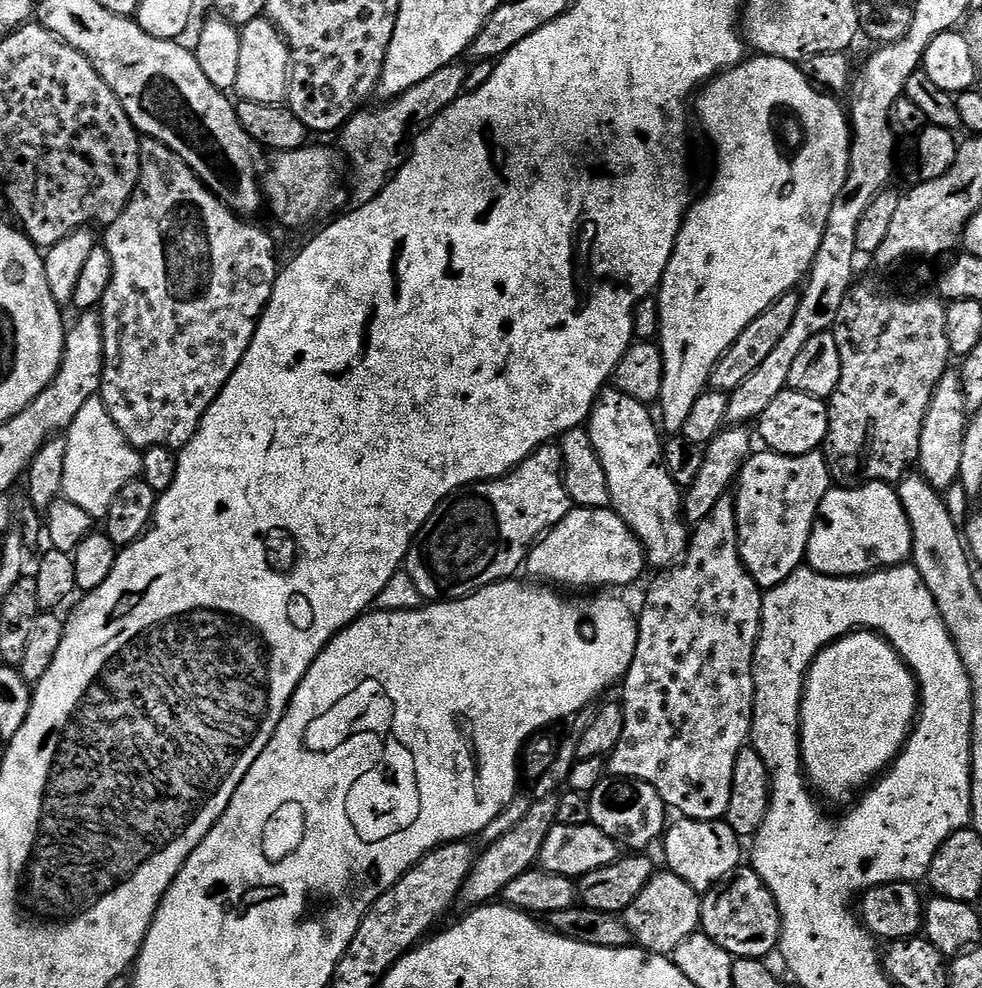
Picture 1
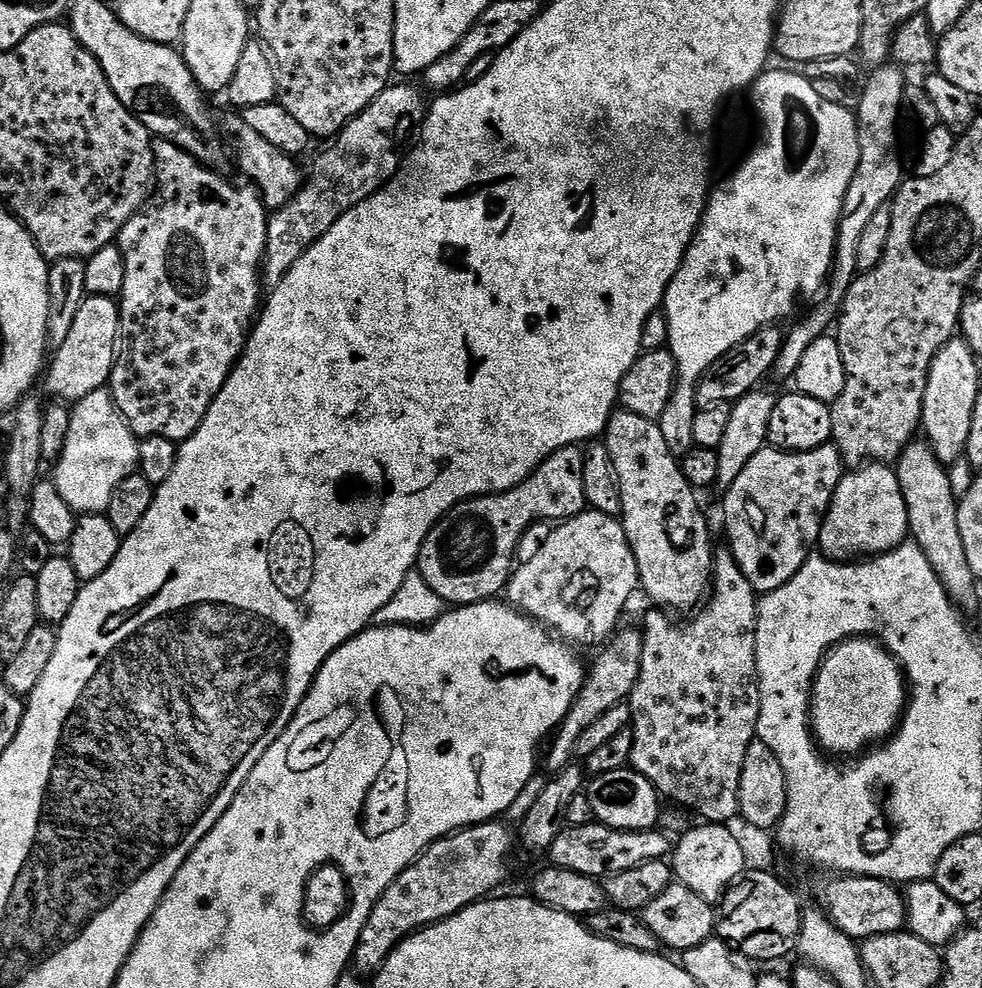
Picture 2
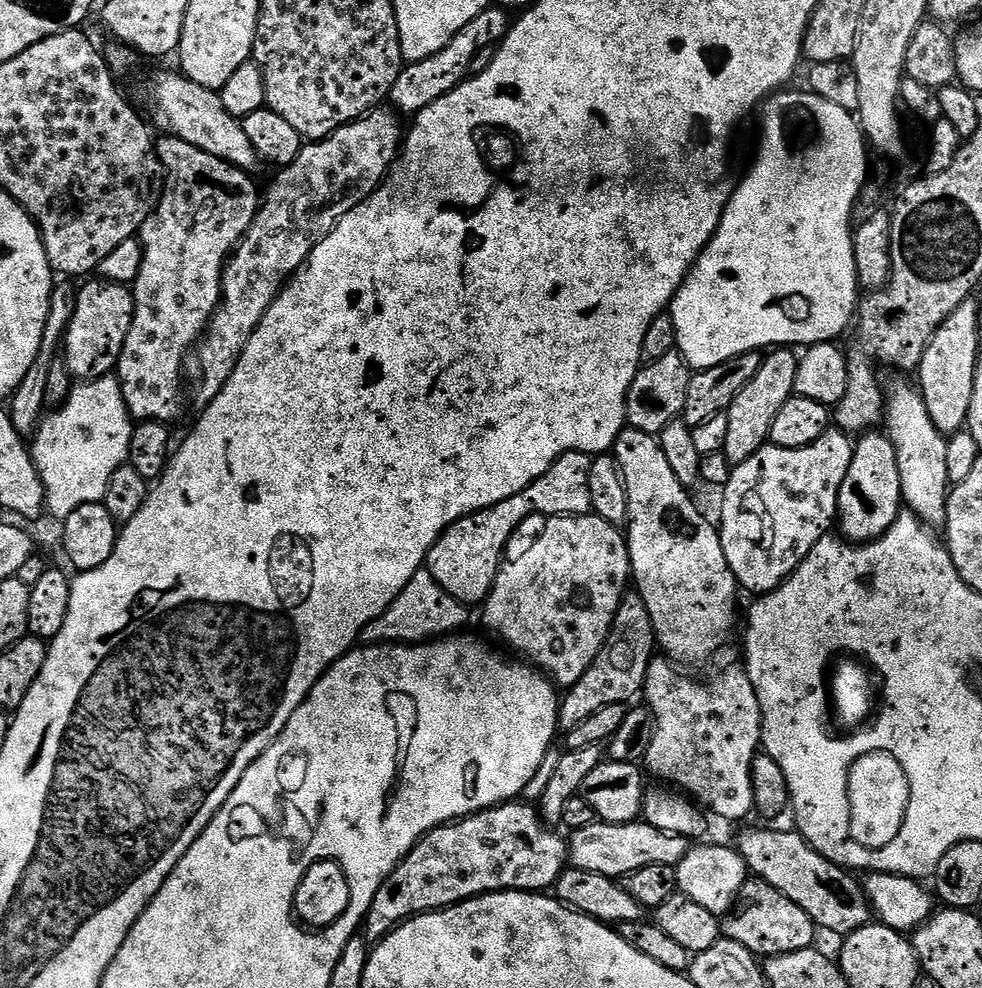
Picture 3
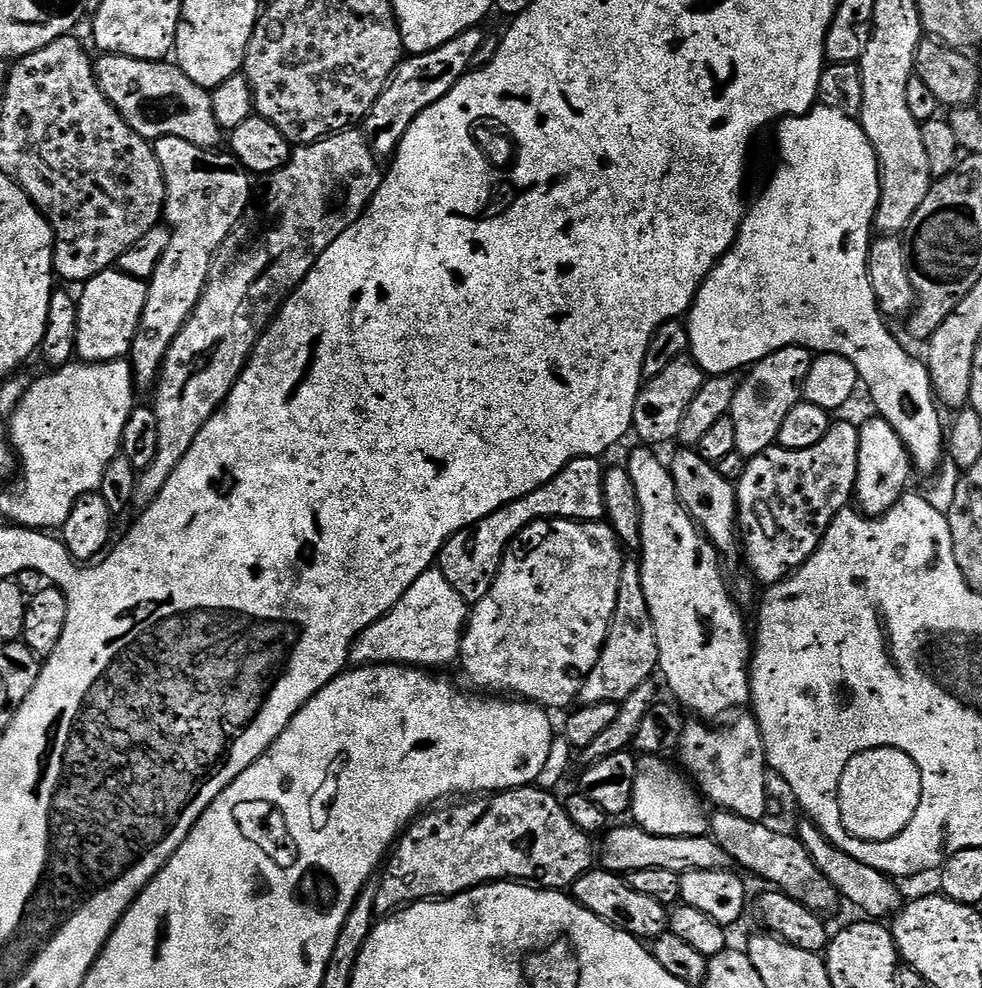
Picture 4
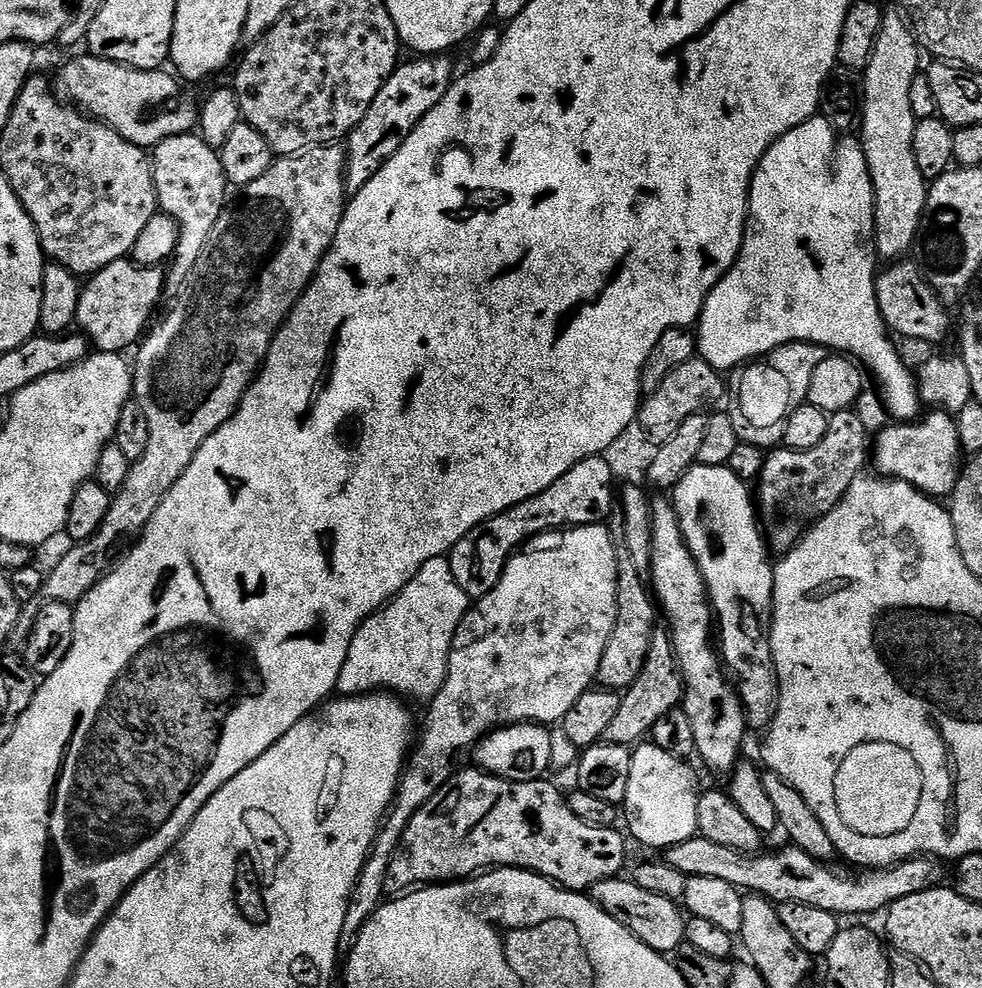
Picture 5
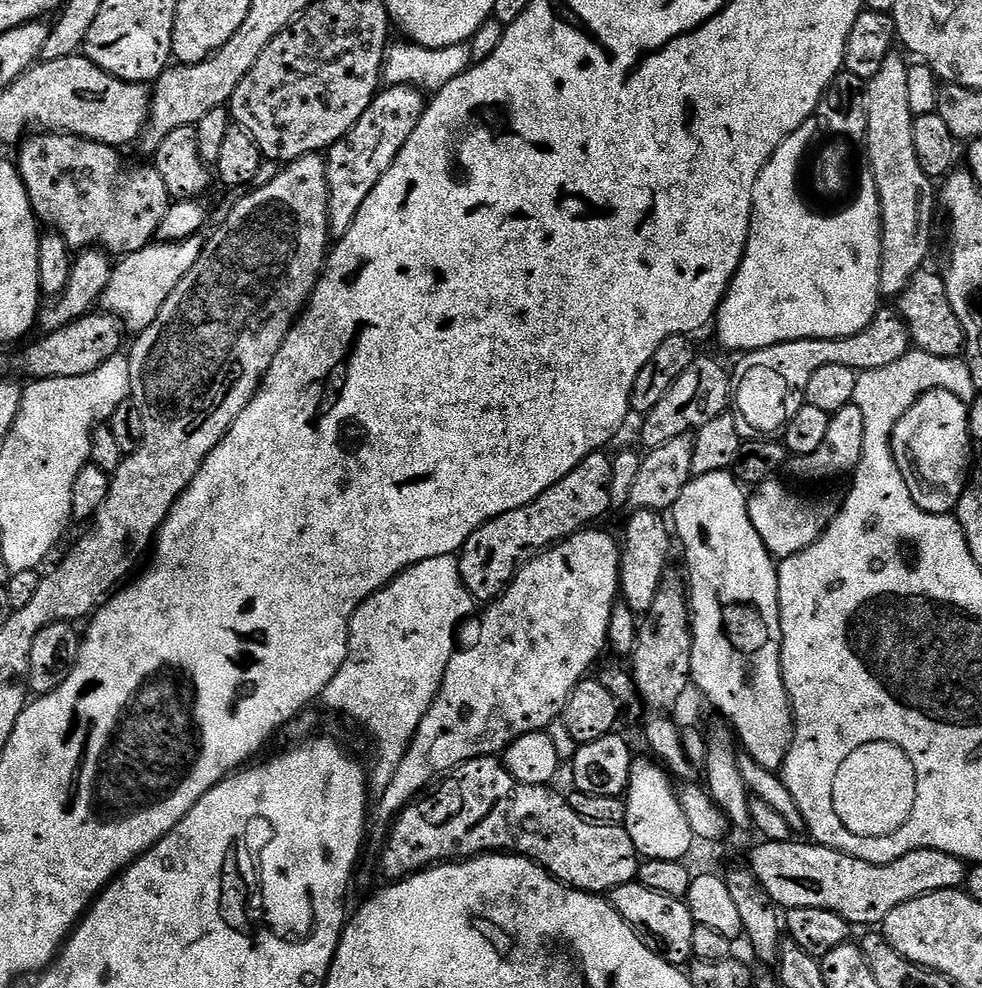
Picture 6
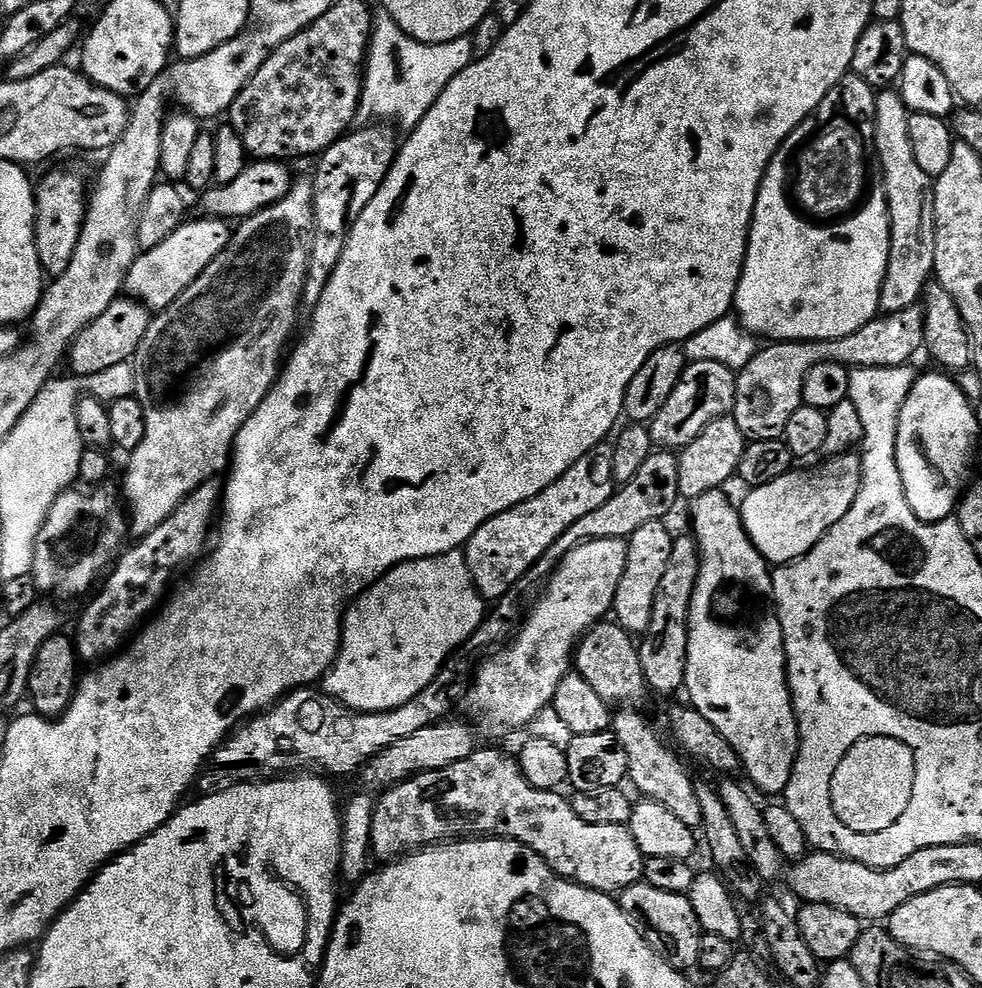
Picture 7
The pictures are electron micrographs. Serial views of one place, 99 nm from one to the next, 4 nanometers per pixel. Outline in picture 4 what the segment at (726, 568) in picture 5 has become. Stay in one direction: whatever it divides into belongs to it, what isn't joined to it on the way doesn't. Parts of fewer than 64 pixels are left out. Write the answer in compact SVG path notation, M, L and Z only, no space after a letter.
M681 447L680 453L670 460L672 477L678 498L686 506L700 531L707 536L716 551L721 554L737 551L738 521L736 519L736 486L733 481L722 478L715 464L706 462L691 448Z

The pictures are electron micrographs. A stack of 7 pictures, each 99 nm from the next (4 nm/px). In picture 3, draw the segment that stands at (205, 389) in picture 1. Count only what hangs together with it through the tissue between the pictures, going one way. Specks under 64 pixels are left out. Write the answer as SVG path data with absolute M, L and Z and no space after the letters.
M161 135L156 140L156 153L160 156L160 166L164 175L162 191L159 193L155 208L148 215L146 222L141 226L138 233L139 242L144 248L142 270L138 270L138 278L130 288L132 301L134 302L134 314L130 322L130 334L126 334L126 342L122 346L120 361L116 364L115 375L119 379L122 398L126 402L128 414L133 421L156 420L159 424L171 425L172 420L178 419L184 412L184 392L180 387L183 384L185 387L186 384L186 361L193 349L197 347L198 341L207 332L208 324L212 321L216 308L220 305L224 265L228 263L229 256L235 253L236 245L244 239L244 235L250 230L250 226L254 222L258 211L258 192L256 196L256 184L252 181L253 177L249 173L242 171L240 168L235 168L233 164L222 158L214 158L214 154L206 154L206 150L198 150L198 146L190 146L190 142L186 142L177 136Z

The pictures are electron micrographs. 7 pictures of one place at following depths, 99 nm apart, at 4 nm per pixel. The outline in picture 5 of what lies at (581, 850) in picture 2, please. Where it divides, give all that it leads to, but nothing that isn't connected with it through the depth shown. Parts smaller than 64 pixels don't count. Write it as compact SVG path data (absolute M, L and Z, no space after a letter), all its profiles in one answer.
M697 834L692 839L667 849L666 859L670 866L674 866L674 870L682 870L684 876L722 878L722 882L730 882L745 893L764 896L777 905L818 906L818 910L830 910L840 918L864 916L867 912L883 913L888 905L898 902L898 898L918 894L941 883L942 864L936 858L914 856L883 870L857 871L857 876L852 877L844 872L835 872L831 863L815 860L796 847L785 847L777 852L764 850L759 854L739 852L730 850L730 846L718 846L718 842L710 842Z

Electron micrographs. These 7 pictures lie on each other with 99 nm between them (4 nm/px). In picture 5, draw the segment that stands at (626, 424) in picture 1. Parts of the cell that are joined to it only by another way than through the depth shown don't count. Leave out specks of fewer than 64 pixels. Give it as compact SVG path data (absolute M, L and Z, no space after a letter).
M671 499L652 500L652 567L650 592L659 611L668 619L667 631L672 637L680 679L684 681L682 709L694 732L695 755L704 759L712 772L731 773L740 758L744 731L750 725L744 704L734 691L729 677L722 671L722 661L714 647L714 617L708 593L694 558L684 541L676 510Z

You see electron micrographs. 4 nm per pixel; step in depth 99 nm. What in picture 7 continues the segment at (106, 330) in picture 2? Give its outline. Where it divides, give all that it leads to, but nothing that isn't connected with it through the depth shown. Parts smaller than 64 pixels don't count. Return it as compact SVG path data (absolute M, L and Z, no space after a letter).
M215 218L199 219L189 219L180 224L178 230L174 230L174 234L170 234L170 238L158 242L158 246L143 249L130 266L128 277L124 280L124 292L131 299L144 305L149 313L155 314L161 312L166 306L170 306L170 302L174 302L174 298L178 298L178 294L182 294L182 290L186 290L186 286L190 286L190 282L194 282L194 278L198 278L198 274L202 274L202 270L206 270L206 266L210 266L210 262L214 262L214 258L218 258L218 254L224 248L230 235L229 225L225 221Z

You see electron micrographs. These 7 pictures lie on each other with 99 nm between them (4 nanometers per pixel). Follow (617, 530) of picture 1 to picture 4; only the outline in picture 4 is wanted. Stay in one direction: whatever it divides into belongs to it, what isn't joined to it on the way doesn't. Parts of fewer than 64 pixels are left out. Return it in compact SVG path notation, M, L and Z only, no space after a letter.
M552 520L547 525L548 533L541 538L525 556L505 555L500 568L496 571L494 582L486 594L486 598L475 601L471 605L466 631L460 637L460 655L458 665L464 671L464 676L473 684L473 689L484 694L507 694L512 698L519 698L540 705L545 710L564 708L568 710L577 703L584 680L594 670L594 662L598 662L600 648L608 637L608 627L614 614L614 606L618 602L618 584L622 576L622 568L626 556L622 551L620 539L616 536L611 524L607 522L585 522L582 520Z

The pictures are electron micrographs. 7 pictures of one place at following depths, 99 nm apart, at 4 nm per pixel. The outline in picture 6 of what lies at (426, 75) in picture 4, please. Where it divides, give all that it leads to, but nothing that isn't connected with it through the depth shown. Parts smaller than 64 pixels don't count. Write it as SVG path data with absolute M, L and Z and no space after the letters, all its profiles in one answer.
M408 84L385 87L377 92L366 114L358 118L347 136L343 136L338 143L327 149L328 231L333 237L344 236L346 230L350 230L354 218L358 218L362 202L370 198L370 190L374 190L386 170L390 170L394 158L410 138L414 126L418 126L425 107L426 96L421 89L411 88Z

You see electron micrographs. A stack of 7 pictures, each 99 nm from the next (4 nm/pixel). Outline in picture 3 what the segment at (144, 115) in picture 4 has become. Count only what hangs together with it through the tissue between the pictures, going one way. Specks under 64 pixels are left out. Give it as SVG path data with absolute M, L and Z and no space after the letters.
M179 71L153 74L148 84L148 112L151 123L160 127L161 133L182 138L190 146L198 146L198 150L206 150L206 154L214 154L214 158L222 158L246 173L255 173L255 168L261 167L261 158L250 146L243 123L222 106L220 93L198 86L198 82Z

